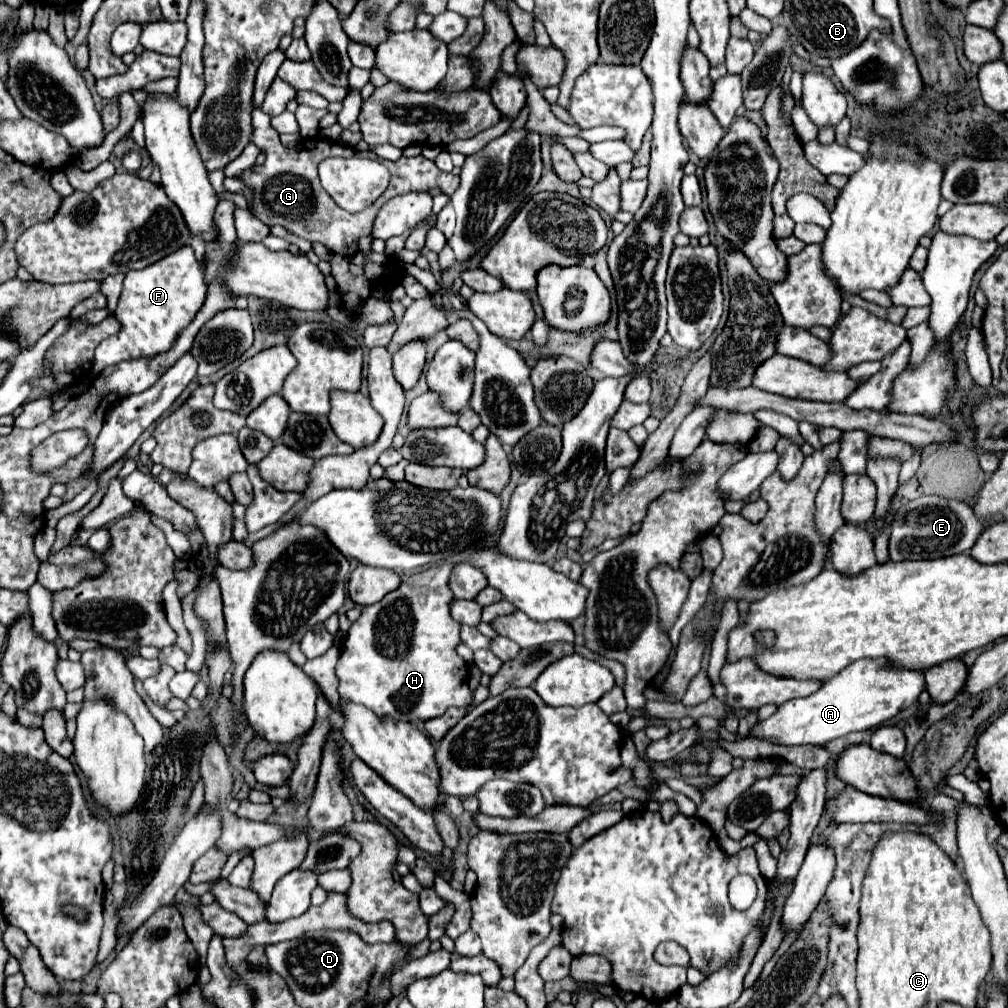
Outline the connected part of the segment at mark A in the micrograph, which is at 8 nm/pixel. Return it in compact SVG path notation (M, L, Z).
M854 661L846 669L842 669L836 677L828 679L822 683L822 687L802 699L792 699L782 703L774 715L770 715L764 721L754 723L750 729L750 737L766 739L776 745L822 745L828 743L836 737L844 737L852 731L866 731L870 727L878 727L884 721L892 719L898 711L910 707L914 701L918 701L918 695L926 687L924 675L920 671L910 671L910 669L892 669L888 667L888 661Z

